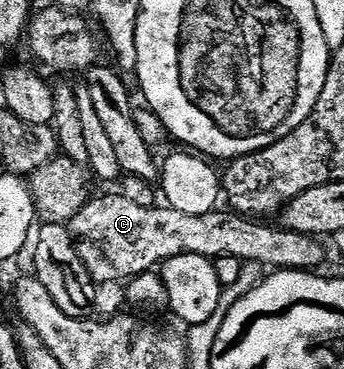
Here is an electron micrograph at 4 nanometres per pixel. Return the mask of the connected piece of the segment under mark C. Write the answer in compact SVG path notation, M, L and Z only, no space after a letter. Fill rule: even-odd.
M106 195L91 198L84 208L68 222L68 228L76 238L78 253L86 264L86 269L94 276L95 282L110 283L112 281L128 281L142 273L151 272L156 266L169 261L180 254L199 254L202 257L215 259L221 255L240 258L243 262L254 261L268 266L268 269L304 269L314 271L320 269L326 261L326 251L321 240L311 235L289 231L283 227L266 227L254 223L252 219L241 214L223 209L215 209L207 214L186 215L167 205L146 207L136 200L124 195Z

